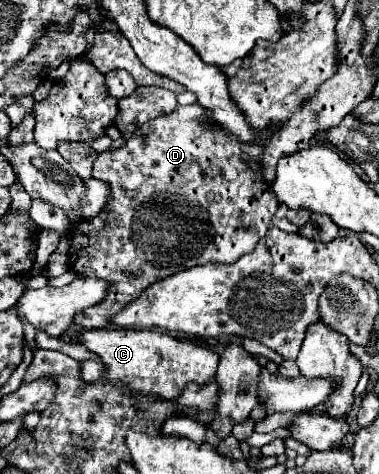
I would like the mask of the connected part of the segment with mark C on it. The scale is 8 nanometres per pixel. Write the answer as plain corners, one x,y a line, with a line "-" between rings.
92,329
80,333
80,343
96,353
102,365
92,361
82,363
84,381
122,381
124,385
140,393
156,393
164,399
174,399
182,395
188,383
206,385
214,379
220,357
204,345
192,341
180,341
170,335
160,335
148,329

